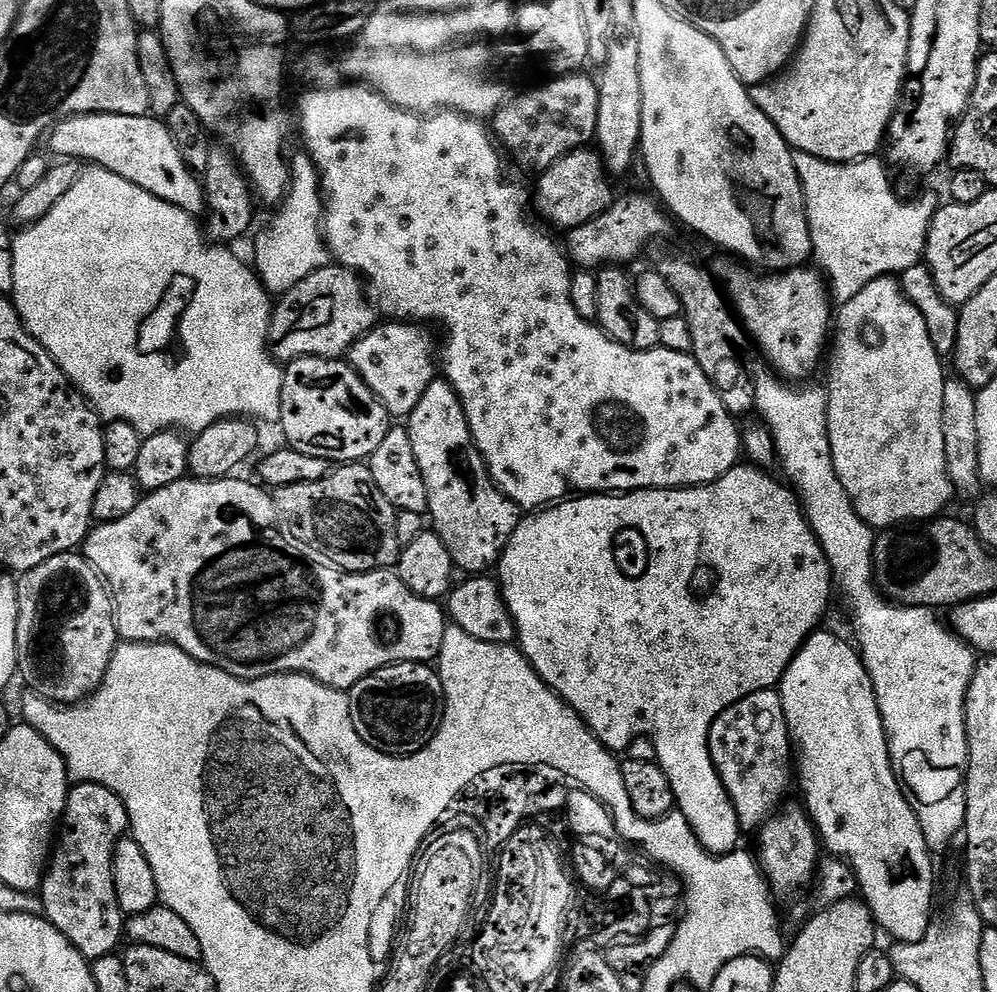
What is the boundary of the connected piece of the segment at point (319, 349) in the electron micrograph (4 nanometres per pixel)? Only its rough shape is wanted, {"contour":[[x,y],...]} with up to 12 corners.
{"contour":[[314,270],[275,301],[278,362],[343,357],[377,323],[363,279]]}

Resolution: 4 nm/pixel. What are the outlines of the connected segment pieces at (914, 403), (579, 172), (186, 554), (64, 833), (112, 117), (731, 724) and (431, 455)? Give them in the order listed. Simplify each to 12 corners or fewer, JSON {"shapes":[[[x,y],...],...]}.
{"shapes":[[[895,275],[839,305],[830,454],[873,530],[954,495],[945,361]],[[575,148],[539,173],[534,208],[563,230],[614,199],[599,151]],[[185,478],[96,524],[116,635],[341,690],[439,657],[395,571]],[[69,787],[38,895],[89,962],[126,936],[114,790]],[[69,116],[46,144],[205,215],[163,119]],[[779,691],[734,702],[710,758],[741,829],[777,815],[794,780]],[[447,380],[406,427],[431,527],[464,574],[495,569],[522,512]]]}

